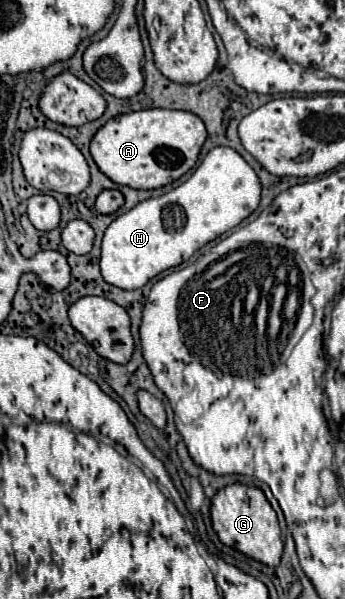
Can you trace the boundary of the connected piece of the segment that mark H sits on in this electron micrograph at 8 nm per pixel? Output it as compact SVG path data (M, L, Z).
M228 146L212 148L194 174L174 190L136 204L104 232L102 278L122 290L142 288L156 274L186 262L200 246L248 218L260 202L260 180L248 162Z

